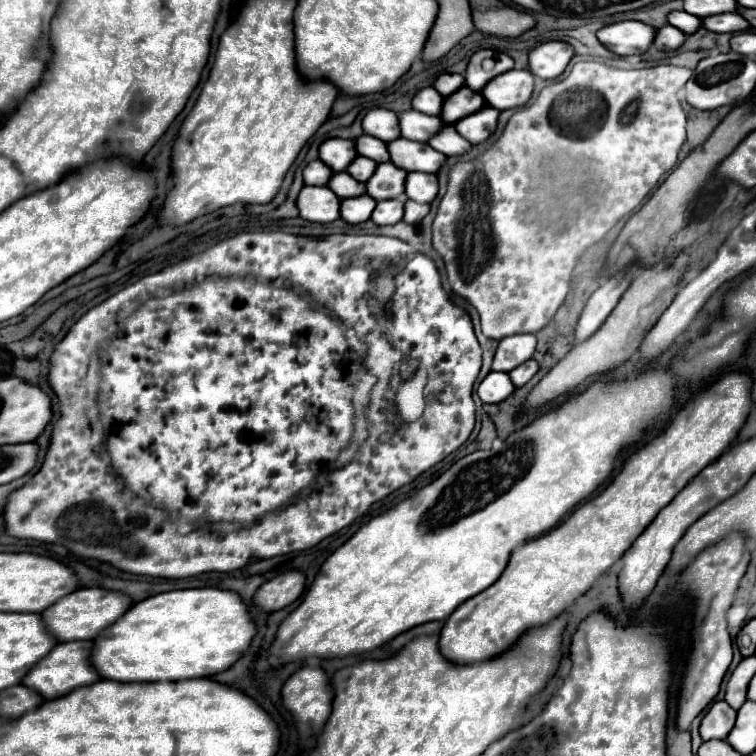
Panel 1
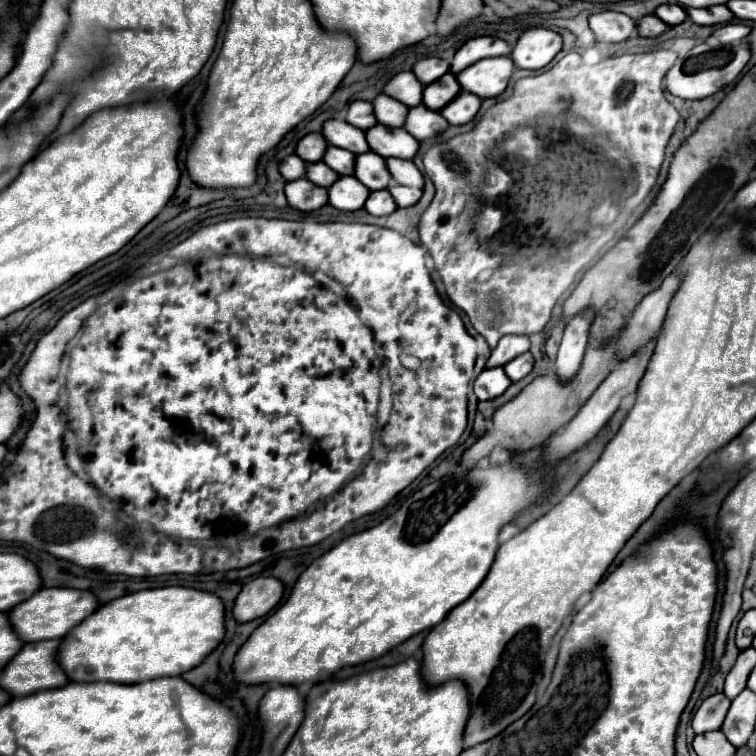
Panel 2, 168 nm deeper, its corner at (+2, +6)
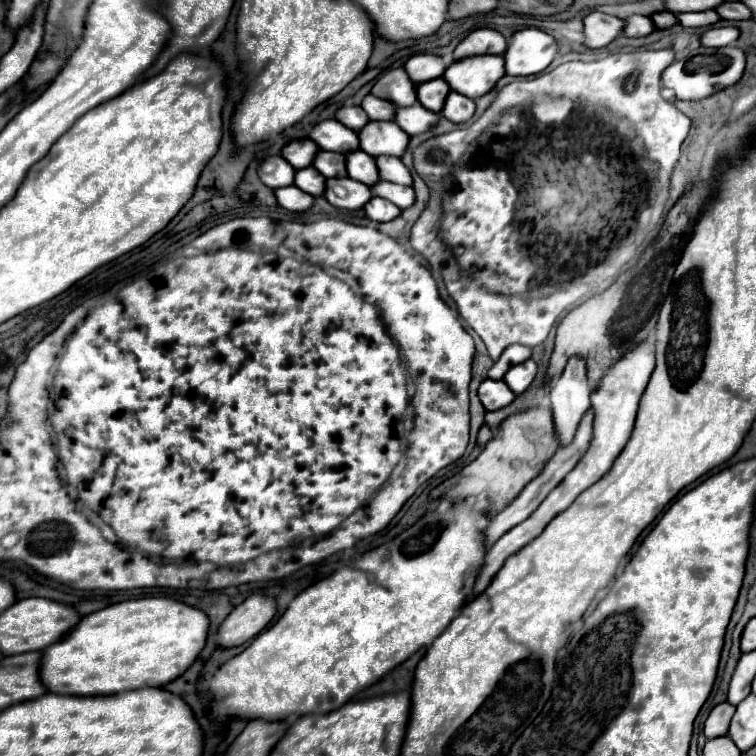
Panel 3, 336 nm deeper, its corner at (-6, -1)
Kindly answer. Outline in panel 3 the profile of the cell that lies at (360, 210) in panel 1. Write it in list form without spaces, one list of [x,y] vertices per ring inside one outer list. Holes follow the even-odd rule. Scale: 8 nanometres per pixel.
[[[330,178],[326,180],[324,198],[336,208],[358,210],[372,198],[372,190],[352,178]]]

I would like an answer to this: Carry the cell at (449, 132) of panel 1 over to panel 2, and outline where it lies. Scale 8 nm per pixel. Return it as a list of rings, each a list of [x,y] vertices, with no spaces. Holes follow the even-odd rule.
[[[418,105],[410,109],[404,129],[418,141],[428,141],[444,133],[448,129],[448,121],[440,113],[430,111],[426,105]]]

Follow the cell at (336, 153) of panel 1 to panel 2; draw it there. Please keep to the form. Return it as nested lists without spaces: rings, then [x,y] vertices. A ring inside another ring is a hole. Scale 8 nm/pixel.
[[[310,133],[298,141],[296,155],[308,163],[316,163],[316,161],[324,159],[326,149],[328,149],[328,143],[326,143],[324,135],[322,133]]]

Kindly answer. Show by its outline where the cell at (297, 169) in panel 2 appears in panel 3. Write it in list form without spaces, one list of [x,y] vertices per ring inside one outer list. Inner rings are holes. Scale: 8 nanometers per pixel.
[[[268,156],[264,162],[258,166],[258,178],[268,186],[268,188],[282,188],[292,184],[294,168],[282,158],[282,156]]]

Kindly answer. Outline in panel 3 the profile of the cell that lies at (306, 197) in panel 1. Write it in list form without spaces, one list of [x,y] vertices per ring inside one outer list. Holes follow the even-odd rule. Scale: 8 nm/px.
[[[284,186],[284,188],[276,188],[274,190],[276,194],[276,200],[282,208],[290,210],[290,212],[302,212],[302,210],[308,210],[312,206],[312,196],[308,196],[306,192],[300,192],[296,190],[294,186]]]

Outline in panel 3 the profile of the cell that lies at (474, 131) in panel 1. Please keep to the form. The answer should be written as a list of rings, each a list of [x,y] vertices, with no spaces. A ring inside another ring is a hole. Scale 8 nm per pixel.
[[[450,90],[450,94],[446,96],[446,102],[444,102],[444,108],[442,108],[442,114],[452,120],[452,122],[466,122],[472,118],[474,114],[474,100],[468,98],[468,96],[462,96],[454,90]]]

